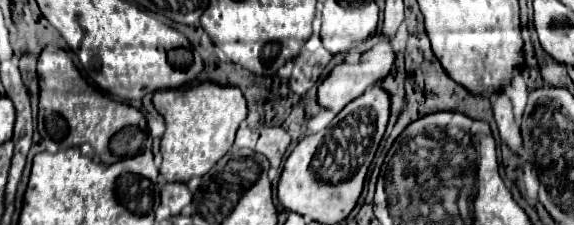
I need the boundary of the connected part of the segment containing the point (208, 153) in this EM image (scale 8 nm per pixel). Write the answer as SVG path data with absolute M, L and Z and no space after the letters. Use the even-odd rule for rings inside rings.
M211 80L201 82L199 86L191 86L191 88L159 90L153 94L153 106L165 120L165 134L161 138L163 162L161 162L159 172L167 182L189 182L193 176L207 174L215 166L215 162L227 154L227 150L231 148L235 140L235 132L239 124L247 116L247 102L241 90L233 86L219 86Z

